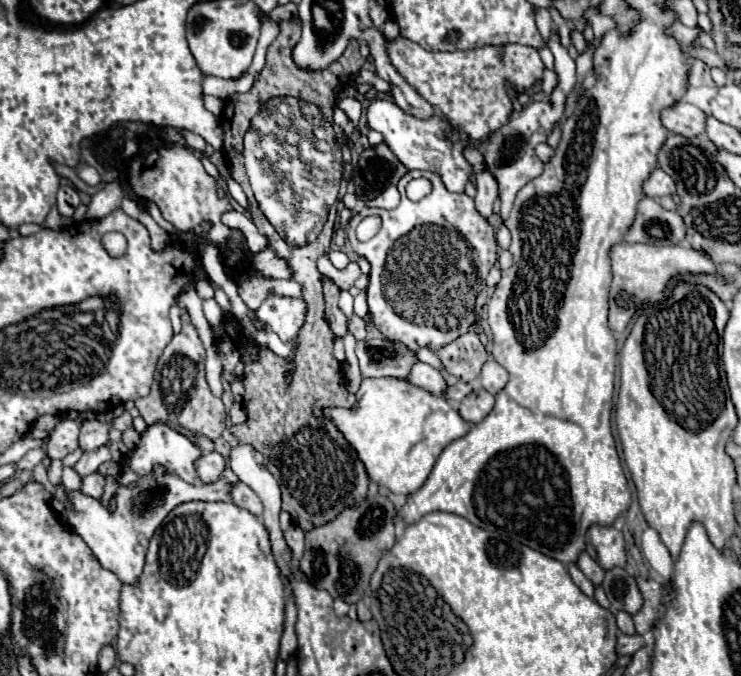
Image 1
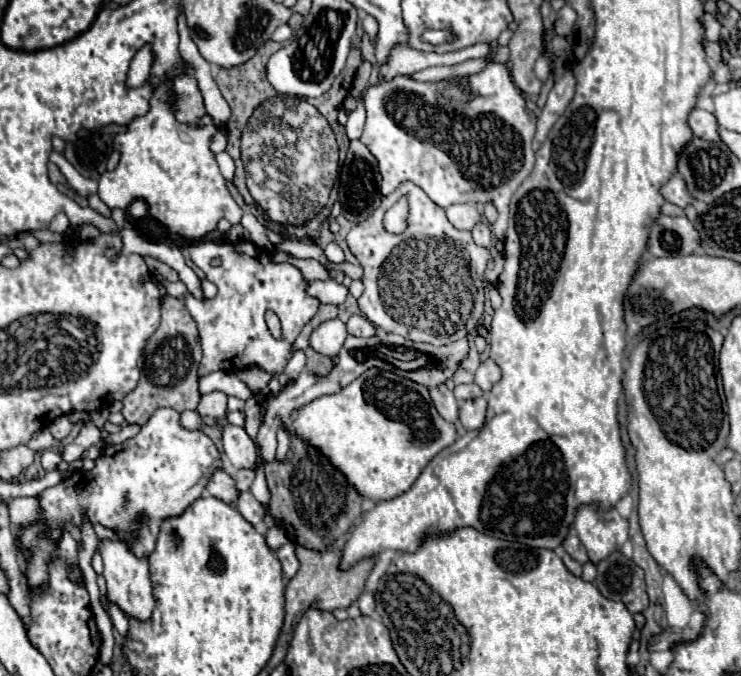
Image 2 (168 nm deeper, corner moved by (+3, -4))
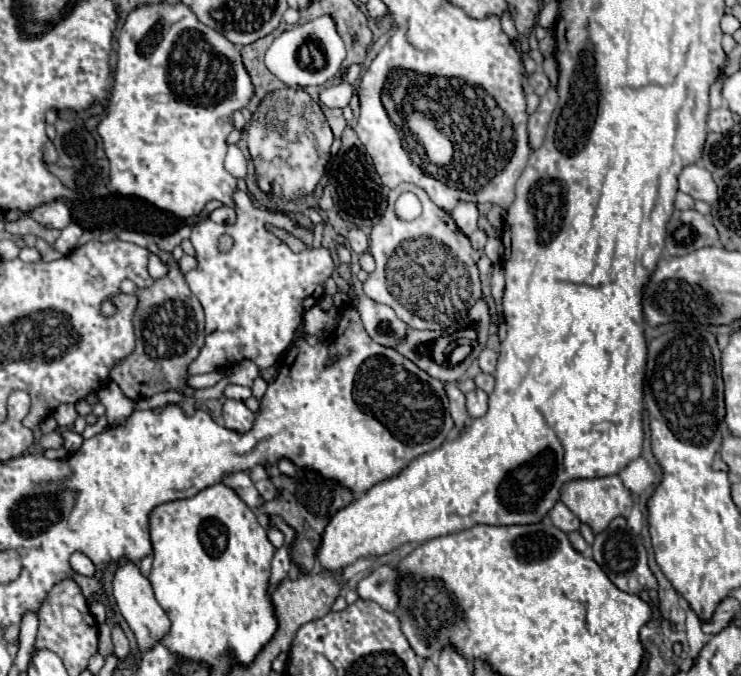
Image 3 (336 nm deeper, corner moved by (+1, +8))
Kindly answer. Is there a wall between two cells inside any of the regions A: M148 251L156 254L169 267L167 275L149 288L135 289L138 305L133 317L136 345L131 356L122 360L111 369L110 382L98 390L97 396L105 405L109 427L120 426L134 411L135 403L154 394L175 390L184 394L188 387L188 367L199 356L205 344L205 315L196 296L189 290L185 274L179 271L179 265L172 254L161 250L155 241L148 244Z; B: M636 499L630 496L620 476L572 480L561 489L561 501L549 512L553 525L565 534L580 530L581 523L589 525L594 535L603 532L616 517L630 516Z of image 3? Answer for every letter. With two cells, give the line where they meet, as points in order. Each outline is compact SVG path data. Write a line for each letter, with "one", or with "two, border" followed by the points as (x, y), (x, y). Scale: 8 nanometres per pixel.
A: two, border (110, 381), (112, 380), (126, 397), (135, 401)
B: two, border (560, 502), (571, 512), (581, 522)

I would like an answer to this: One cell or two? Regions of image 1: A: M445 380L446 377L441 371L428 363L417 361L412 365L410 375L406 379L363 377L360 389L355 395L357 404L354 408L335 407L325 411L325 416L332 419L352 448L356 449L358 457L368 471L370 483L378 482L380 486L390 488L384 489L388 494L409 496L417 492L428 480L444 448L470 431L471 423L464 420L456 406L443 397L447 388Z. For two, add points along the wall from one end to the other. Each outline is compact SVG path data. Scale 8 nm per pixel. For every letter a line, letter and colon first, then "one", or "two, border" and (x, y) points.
A: two, border (405, 379), (414, 385), (442, 396)

